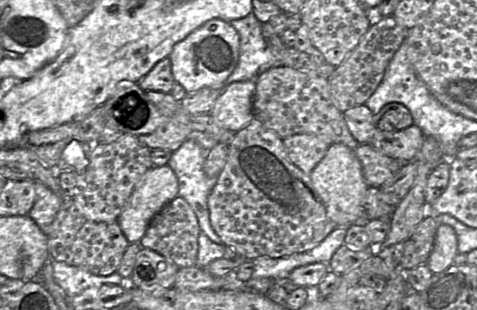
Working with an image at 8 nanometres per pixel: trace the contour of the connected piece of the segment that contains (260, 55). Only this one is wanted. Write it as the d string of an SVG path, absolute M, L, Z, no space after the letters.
M251 11L245 17L229 23L240 37L239 58L222 90L233 82L256 79L266 70L280 66L272 48L262 35L262 23L258 21L254 12Z

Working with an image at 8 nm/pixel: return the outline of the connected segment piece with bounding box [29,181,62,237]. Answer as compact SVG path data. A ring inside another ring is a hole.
M34 181L36 201L29 216L47 237L62 204L61 193L55 193L39 181Z

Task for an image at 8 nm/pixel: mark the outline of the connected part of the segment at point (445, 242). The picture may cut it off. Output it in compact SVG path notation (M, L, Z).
M439 224L434 247L427 264L433 273L444 271L453 264L458 253L458 241L455 230L447 224Z

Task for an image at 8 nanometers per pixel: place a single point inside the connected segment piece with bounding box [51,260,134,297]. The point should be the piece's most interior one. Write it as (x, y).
(73, 280)

